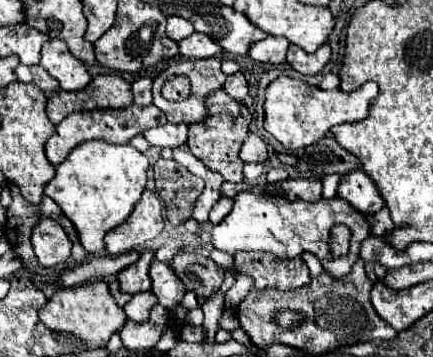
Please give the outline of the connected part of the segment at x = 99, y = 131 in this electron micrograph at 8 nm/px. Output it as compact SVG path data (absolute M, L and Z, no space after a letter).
M132 103L126 109L94 109L90 113L72 113L70 117L66 117L64 121L60 121L56 125L56 131L46 141L46 157L50 159L52 165L60 165L66 159L66 155L82 141L104 139L104 141L112 141L112 143L130 143L130 139L134 135L144 133L146 129L150 129L154 125L164 125L166 121L168 121L166 115L156 105L140 107L136 103Z

